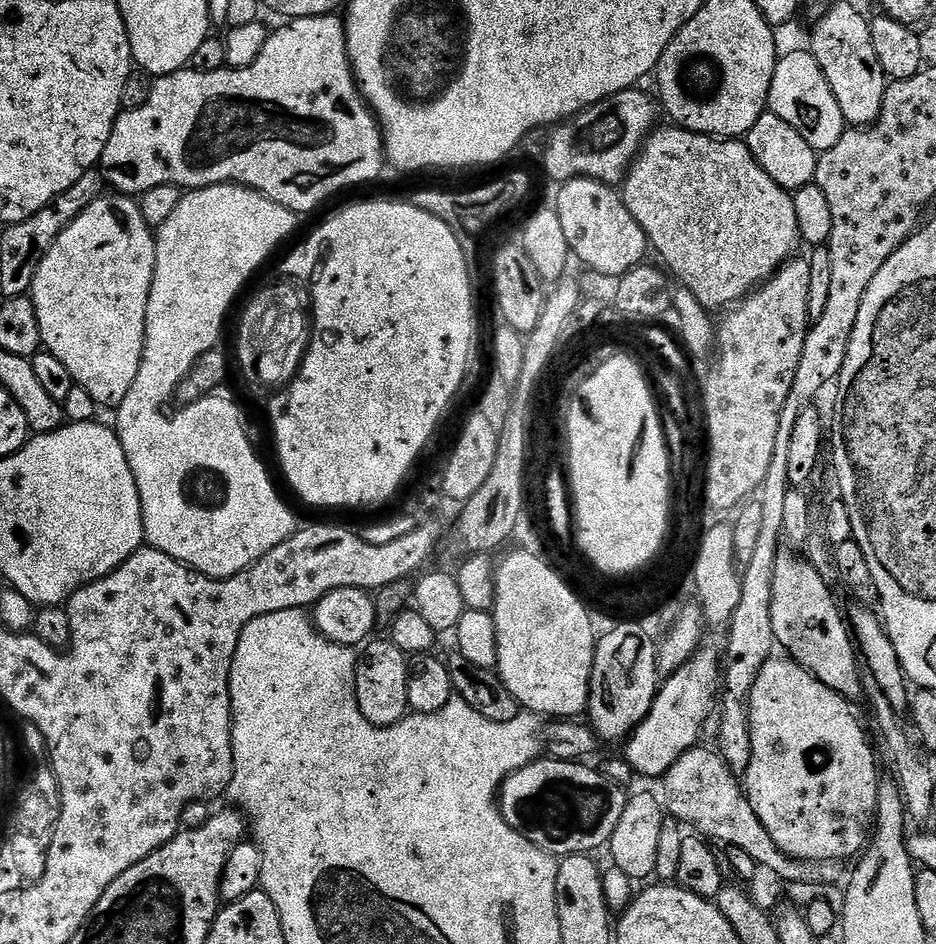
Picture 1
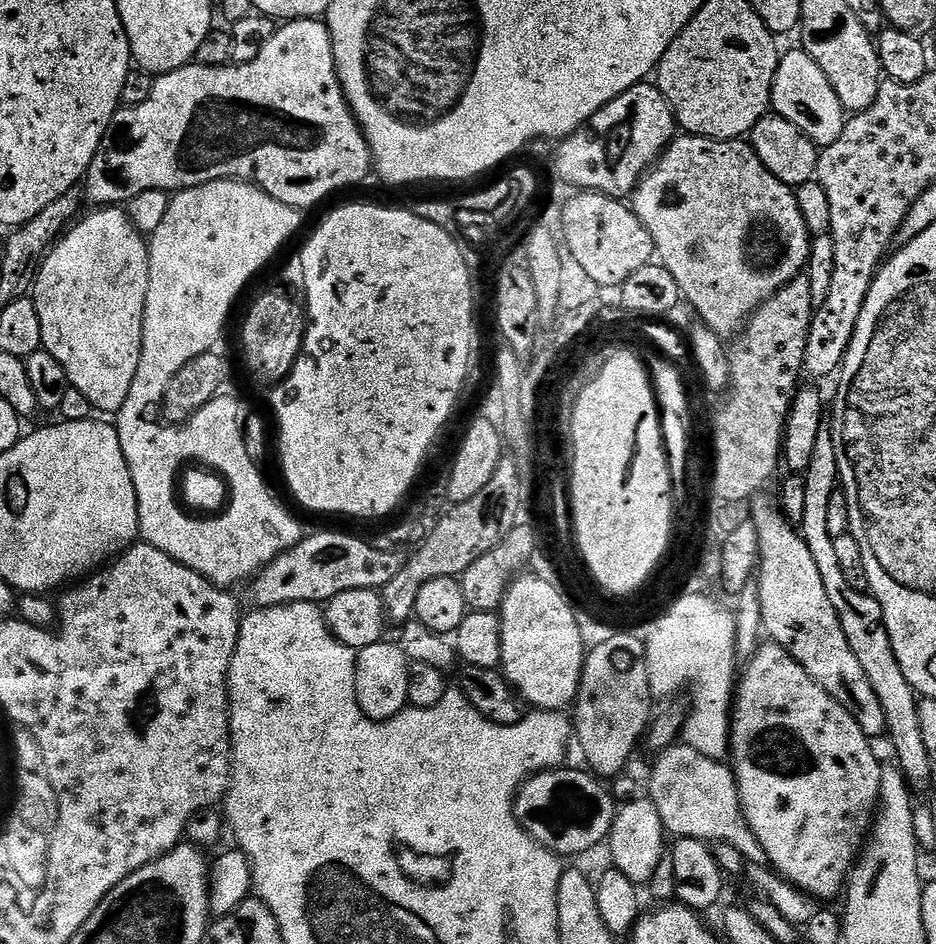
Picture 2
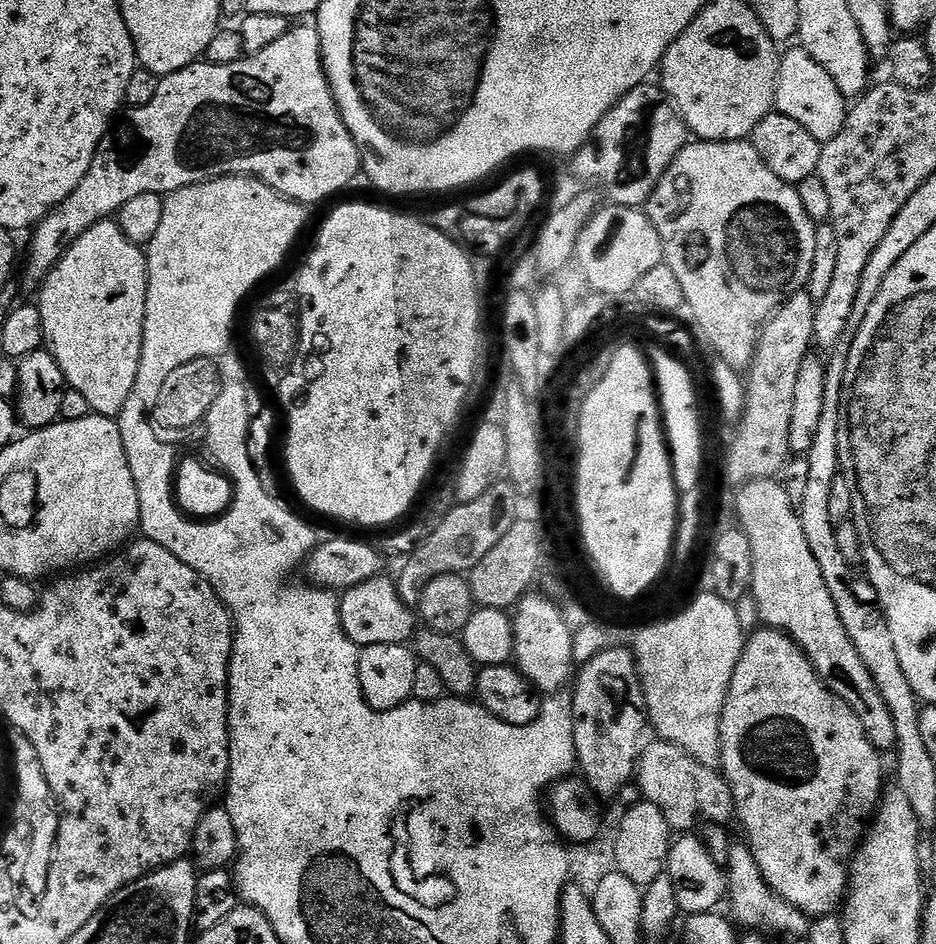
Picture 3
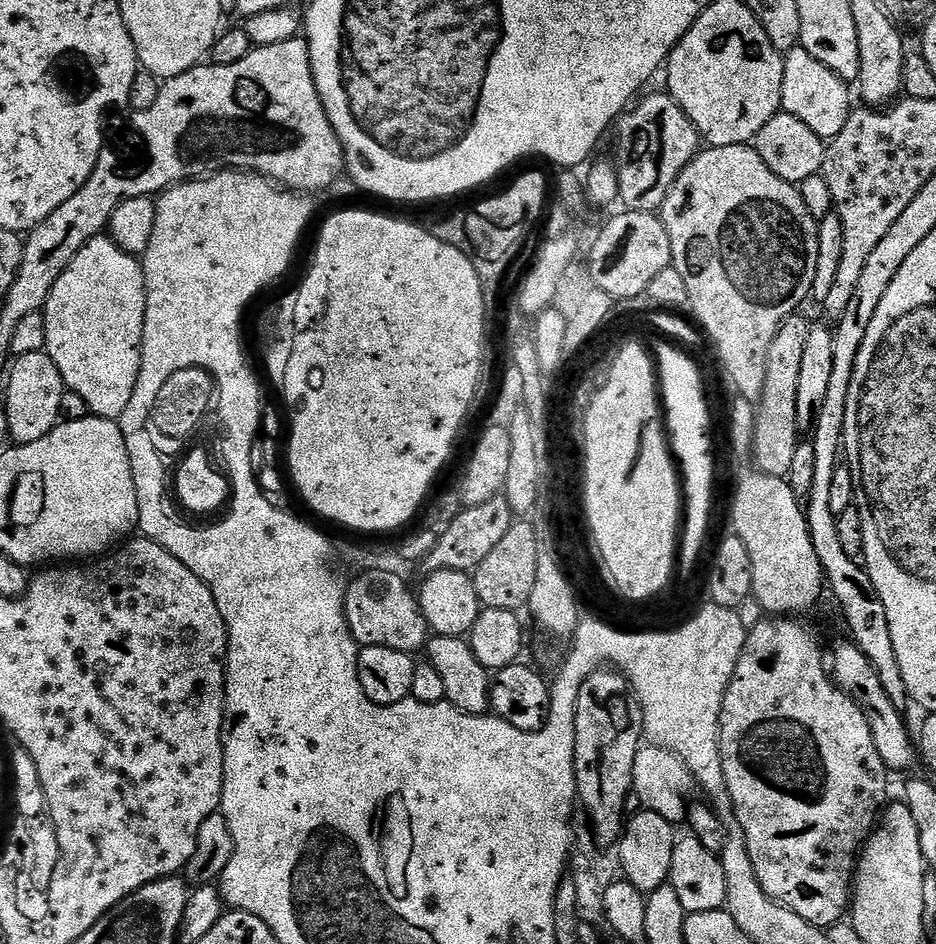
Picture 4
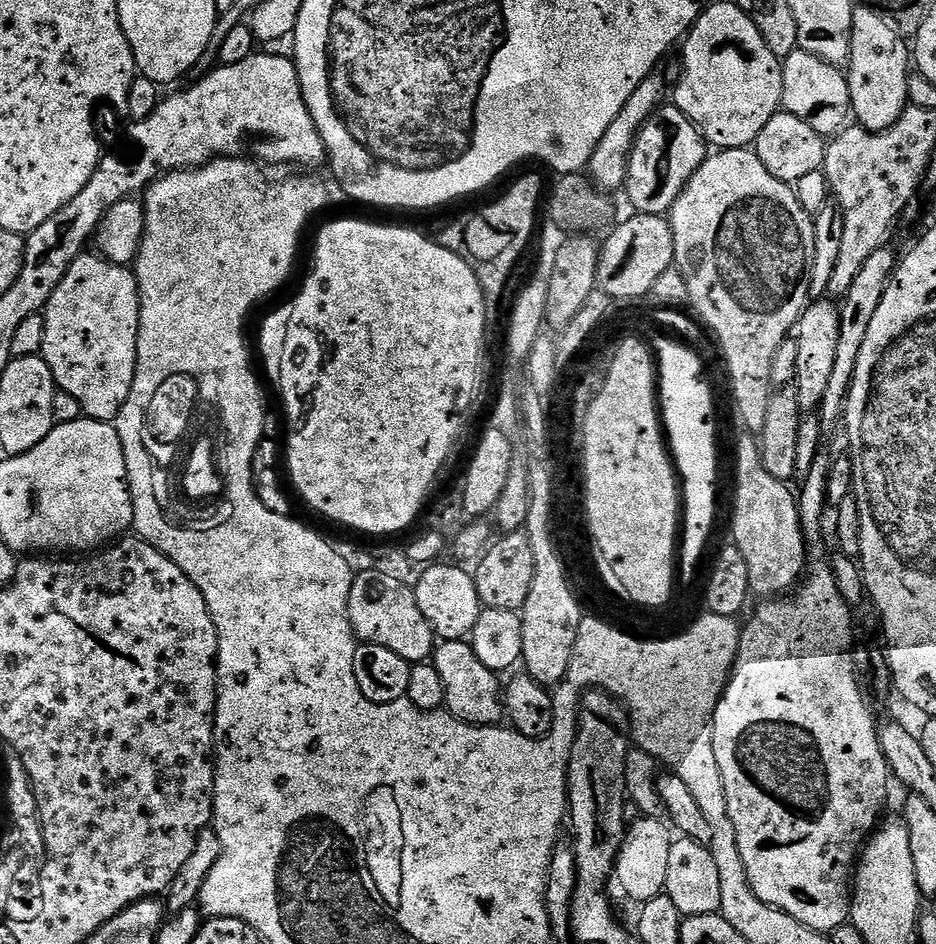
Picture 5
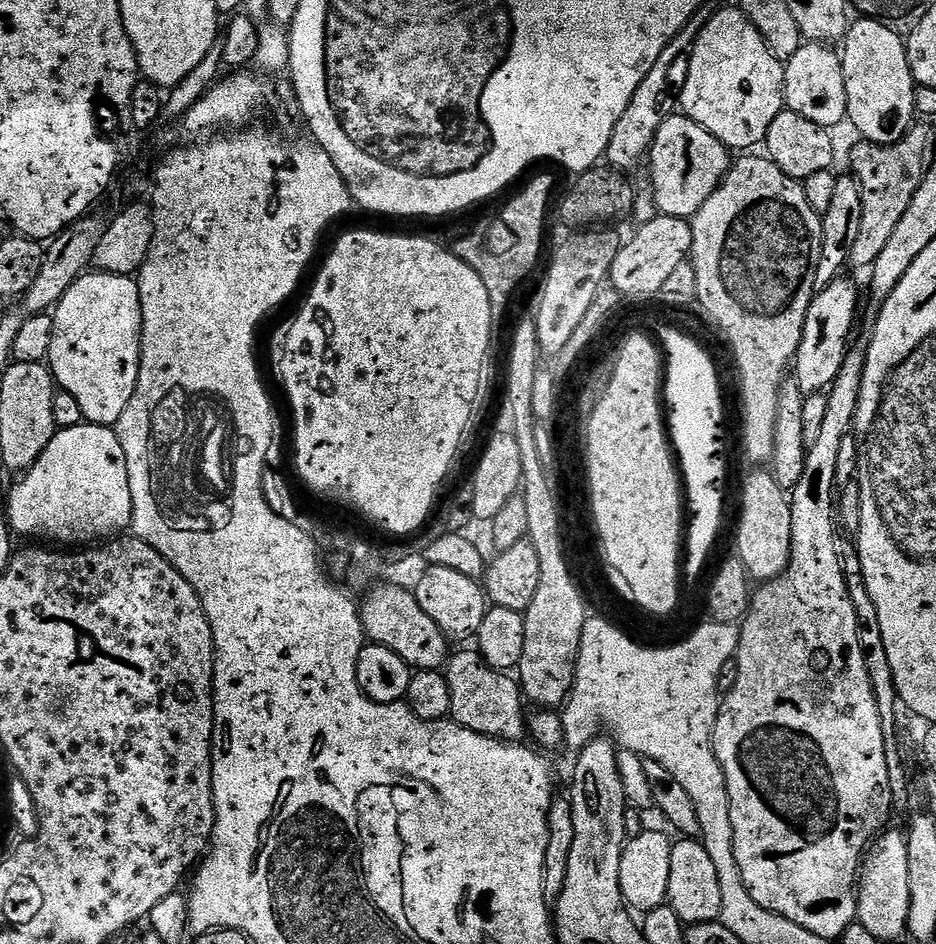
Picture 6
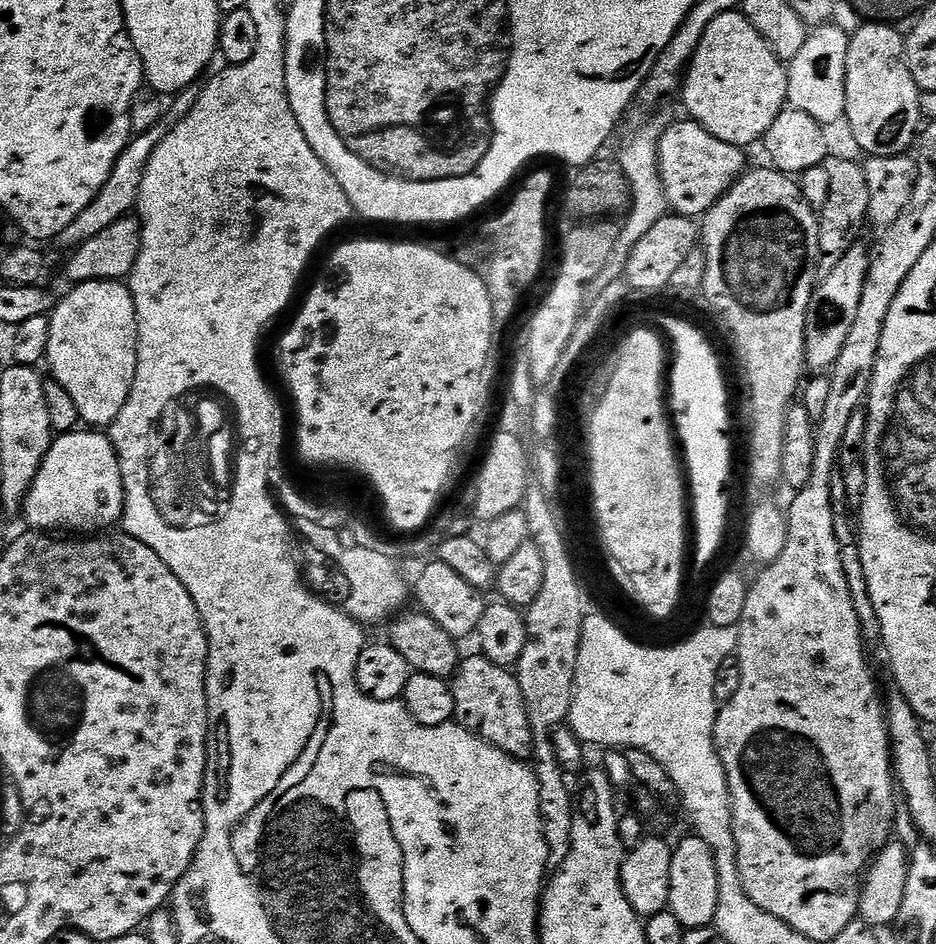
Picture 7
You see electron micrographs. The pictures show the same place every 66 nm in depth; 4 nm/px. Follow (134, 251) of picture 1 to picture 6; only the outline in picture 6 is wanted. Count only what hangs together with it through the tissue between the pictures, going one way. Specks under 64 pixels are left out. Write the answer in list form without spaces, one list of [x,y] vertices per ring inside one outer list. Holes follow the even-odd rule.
[[[88,270],[62,294],[51,313],[54,334],[50,338],[50,354],[46,361],[53,381],[78,401],[85,421],[90,424],[115,426],[122,418],[122,410],[134,398],[140,373],[140,335],[142,334],[142,306],[140,285],[132,276]]]

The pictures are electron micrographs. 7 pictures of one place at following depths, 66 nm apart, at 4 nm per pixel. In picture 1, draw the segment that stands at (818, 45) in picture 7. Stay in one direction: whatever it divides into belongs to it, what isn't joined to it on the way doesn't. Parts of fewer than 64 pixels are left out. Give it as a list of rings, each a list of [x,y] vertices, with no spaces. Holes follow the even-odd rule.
[[[811,51],[788,52],[779,57],[774,70],[774,78],[768,95],[768,108],[782,122],[790,122],[806,142],[817,153],[830,150],[838,138],[842,138],[846,121],[839,109],[838,98],[834,98],[834,90],[830,90],[830,82],[826,82],[826,74],[822,74],[822,66],[812,57]]]

